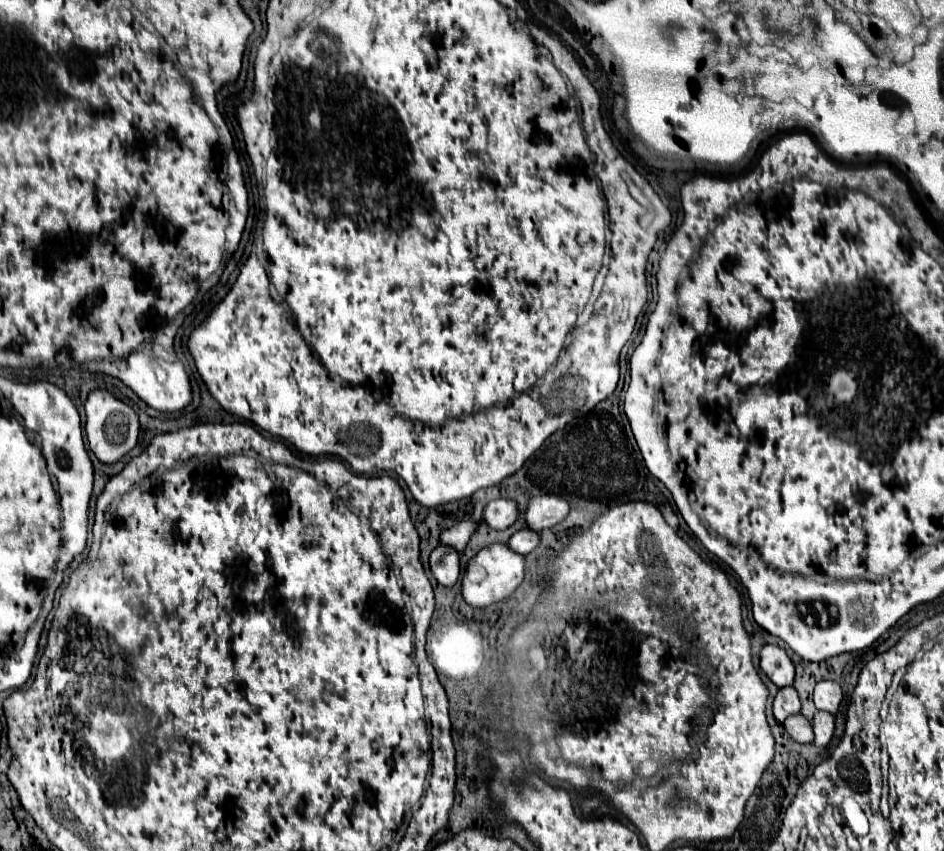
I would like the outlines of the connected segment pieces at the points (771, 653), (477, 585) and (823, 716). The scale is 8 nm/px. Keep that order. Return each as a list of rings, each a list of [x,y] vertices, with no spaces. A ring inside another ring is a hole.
[[[771,643],[763,645],[763,649],[759,653],[759,665],[761,665],[761,671],[777,687],[785,687],[785,685],[793,683],[793,677],[795,677],[793,663],[779,645],[771,645]]]
[[[493,543],[485,549],[481,549],[465,567],[461,577],[461,591],[469,605],[473,607],[487,607],[491,603],[497,603],[501,599],[507,599],[515,593],[515,589],[521,585],[525,575],[525,557],[511,551],[503,543]]]
[[[817,711],[813,719],[813,731],[815,731],[815,745],[817,747],[827,747],[835,729],[835,717],[827,711]]]

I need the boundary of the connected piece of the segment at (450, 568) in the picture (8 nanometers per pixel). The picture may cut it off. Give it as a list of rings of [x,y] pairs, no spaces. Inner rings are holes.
[[[437,545],[429,559],[435,579],[447,587],[453,585],[459,577],[459,571],[461,571],[459,561],[461,561],[461,553],[451,545]]]

